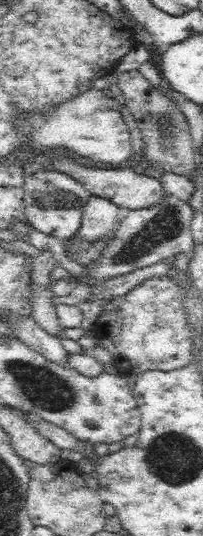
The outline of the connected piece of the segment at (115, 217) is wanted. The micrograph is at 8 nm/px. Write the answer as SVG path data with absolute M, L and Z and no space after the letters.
M91 195L87 202L76 237L88 243L108 238L118 227L123 210L104 197Z

